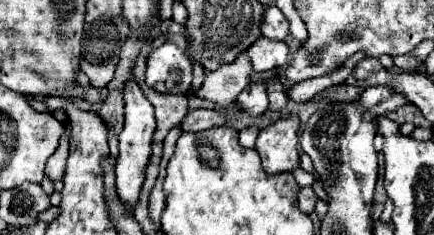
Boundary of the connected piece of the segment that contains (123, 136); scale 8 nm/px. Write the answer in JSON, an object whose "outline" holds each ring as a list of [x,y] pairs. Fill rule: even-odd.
{"outline":[[[131,79],[125,83],[123,89],[125,97],[125,127],[119,133],[119,157],[117,157],[117,193],[119,199],[135,209],[139,203],[139,193],[147,175],[147,163],[151,159],[151,137],[155,131],[155,115],[153,115],[153,105],[147,101],[139,85]]]}

